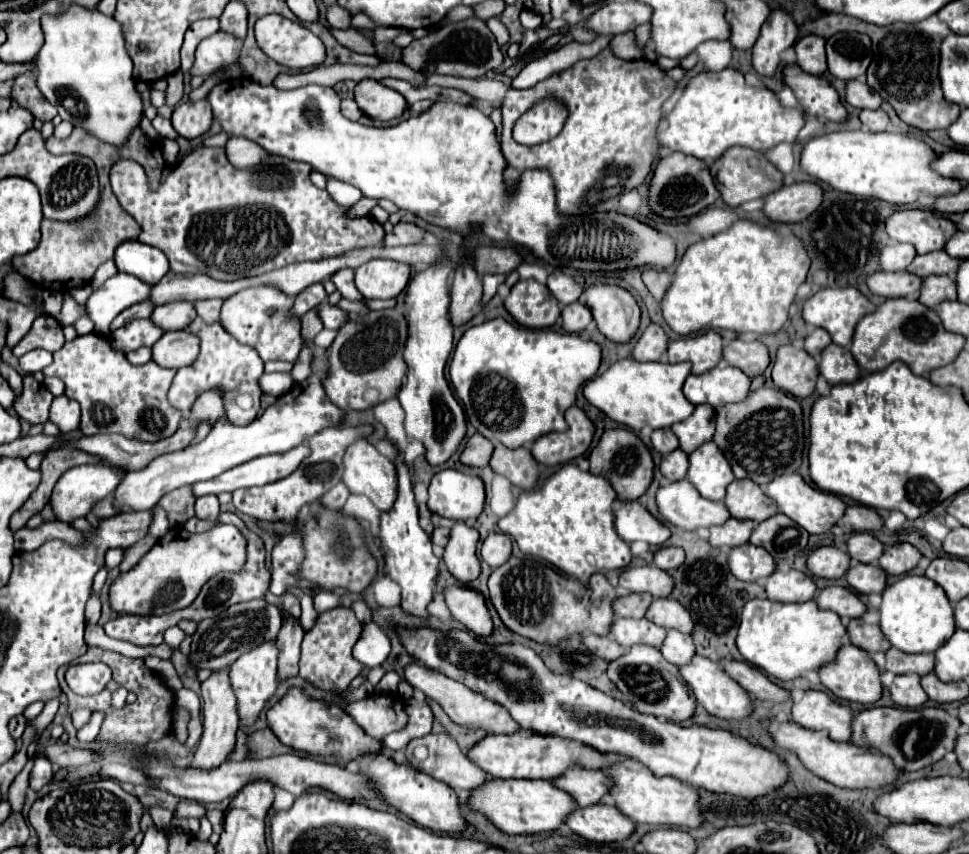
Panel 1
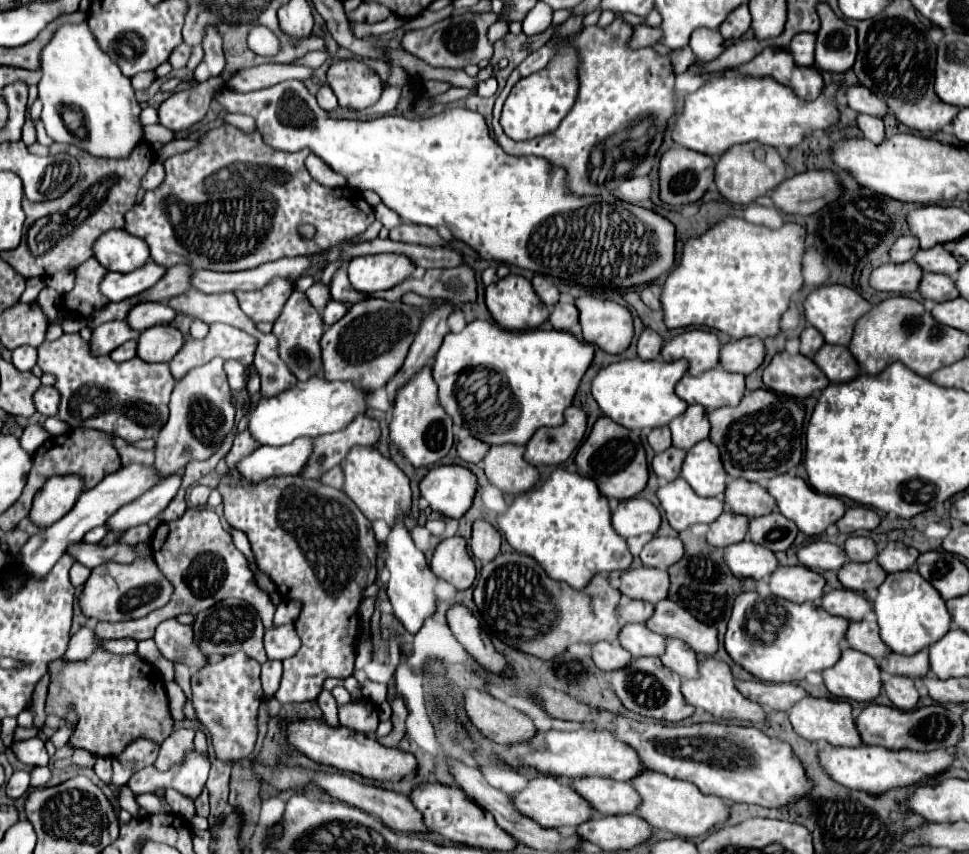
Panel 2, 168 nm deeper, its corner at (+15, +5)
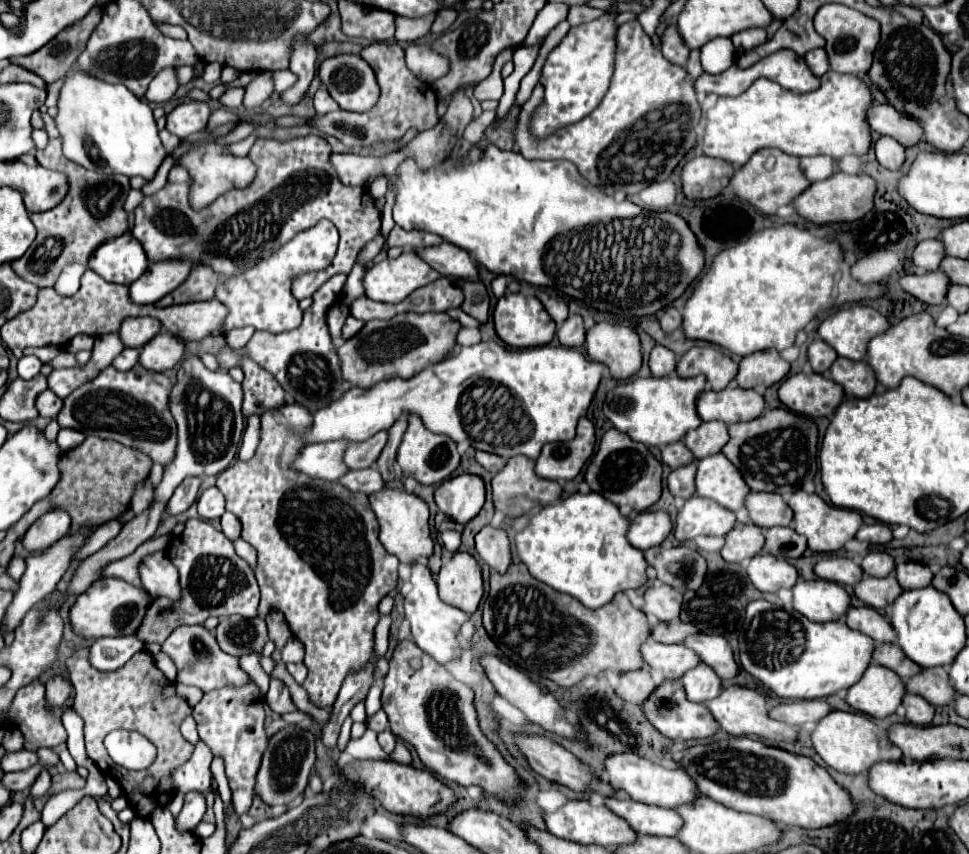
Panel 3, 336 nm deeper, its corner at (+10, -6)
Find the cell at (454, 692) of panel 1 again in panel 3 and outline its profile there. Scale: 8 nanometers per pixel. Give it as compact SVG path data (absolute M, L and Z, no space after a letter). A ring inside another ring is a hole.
M518 736L518 748L528 758L530 768L536 774L540 774L540 776L544 776L544 778L548 778L552 782L568 786L574 792L596 792L600 796L618 796L618 792L614 792L614 788L610 788L610 784L606 784L604 780L600 780L596 774L588 772L584 768L584 764L572 752L568 752L566 748L558 746L556 742L552 742L548 738L542 738L542 736Z

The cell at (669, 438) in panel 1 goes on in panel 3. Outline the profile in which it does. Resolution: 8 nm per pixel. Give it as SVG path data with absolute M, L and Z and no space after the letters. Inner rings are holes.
M674 442L674 444L668 444L664 450L662 450L662 462L666 462L672 470L678 468L678 466L686 466L686 464L692 464L696 458L692 456L692 452L686 448L686 444L682 442Z

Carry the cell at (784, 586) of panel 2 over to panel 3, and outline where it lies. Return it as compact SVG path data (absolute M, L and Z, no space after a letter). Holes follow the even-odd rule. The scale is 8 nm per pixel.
M800 580L794 588L794 608L814 622L844 620L850 608L848 592L834 582Z

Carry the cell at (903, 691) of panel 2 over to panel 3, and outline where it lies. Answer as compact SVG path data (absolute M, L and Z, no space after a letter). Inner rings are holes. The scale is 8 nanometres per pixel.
M906 694L904 696L904 708L906 708L906 718L910 724L928 726L934 718L934 706L930 702L926 702L922 696Z

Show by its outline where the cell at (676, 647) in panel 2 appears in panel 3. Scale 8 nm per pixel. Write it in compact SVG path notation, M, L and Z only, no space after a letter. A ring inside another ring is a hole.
M704 662L696 666L694 670L688 670L682 676L682 684L690 702L704 704L706 700L712 700L722 692L722 680Z

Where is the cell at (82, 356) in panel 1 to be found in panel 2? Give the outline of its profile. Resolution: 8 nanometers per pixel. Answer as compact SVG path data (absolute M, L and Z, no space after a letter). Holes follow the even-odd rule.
M79 333L63 335L57 341L39 345L39 367L55 375L55 387L61 393L59 419L69 427L97 429L103 433L119 435L127 443L157 437L169 417L169 397L175 379L167 363L147 363L133 357L125 363L115 363L109 355L91 355L89 345Z

